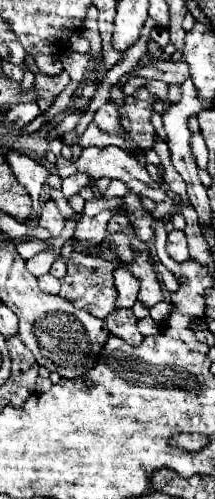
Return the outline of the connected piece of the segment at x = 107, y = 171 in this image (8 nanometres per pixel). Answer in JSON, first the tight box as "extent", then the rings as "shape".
{"extent":[55,146,167,202],"shape":[[[91,146],[91,148],[83,148],[83,152],[81,152],[81,156],[79,156],[77,162],[69,162],[69,160],[65,160],[65,158],[59,156],[57,162],[55,162],[55,168],[57,168],[57,174],[61,178],[67,178],[69,174],[75,174],[75,172],[87,172],[91,178],[121,180],[131,192],[141,194],[145,198],[151,198],[153,202],[161,202],[161,200],[167,198],[165,190],[151,180],[147,168],[139,160],[135,160],[131,154],[127,154],[125,150],[121,150],[117,146],[107,146],[107,148],[95,148],[95,146]]]}

